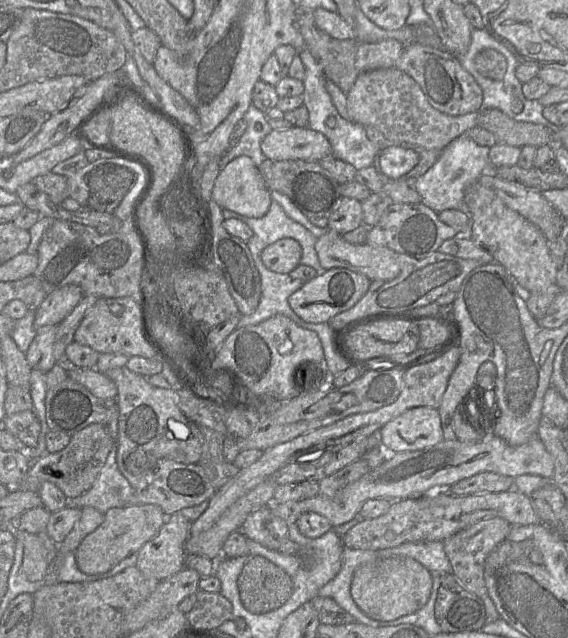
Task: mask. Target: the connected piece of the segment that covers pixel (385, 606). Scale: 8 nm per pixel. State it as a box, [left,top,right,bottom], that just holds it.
[350,556,432,621]

